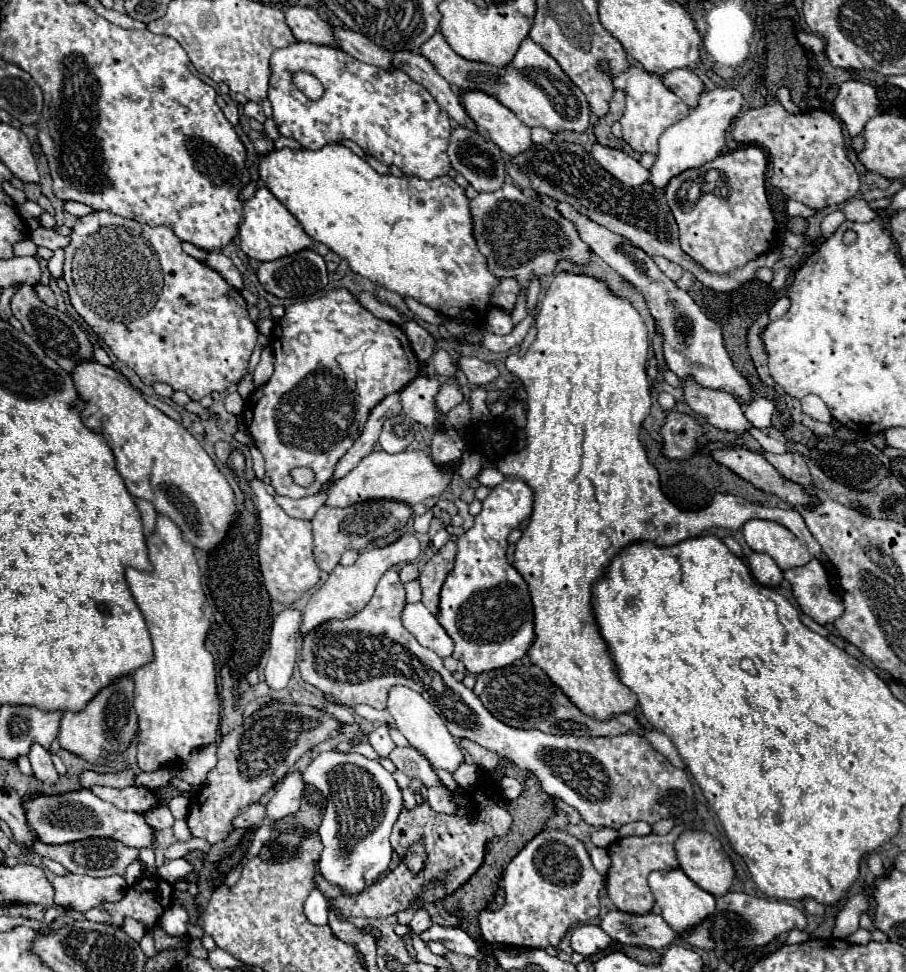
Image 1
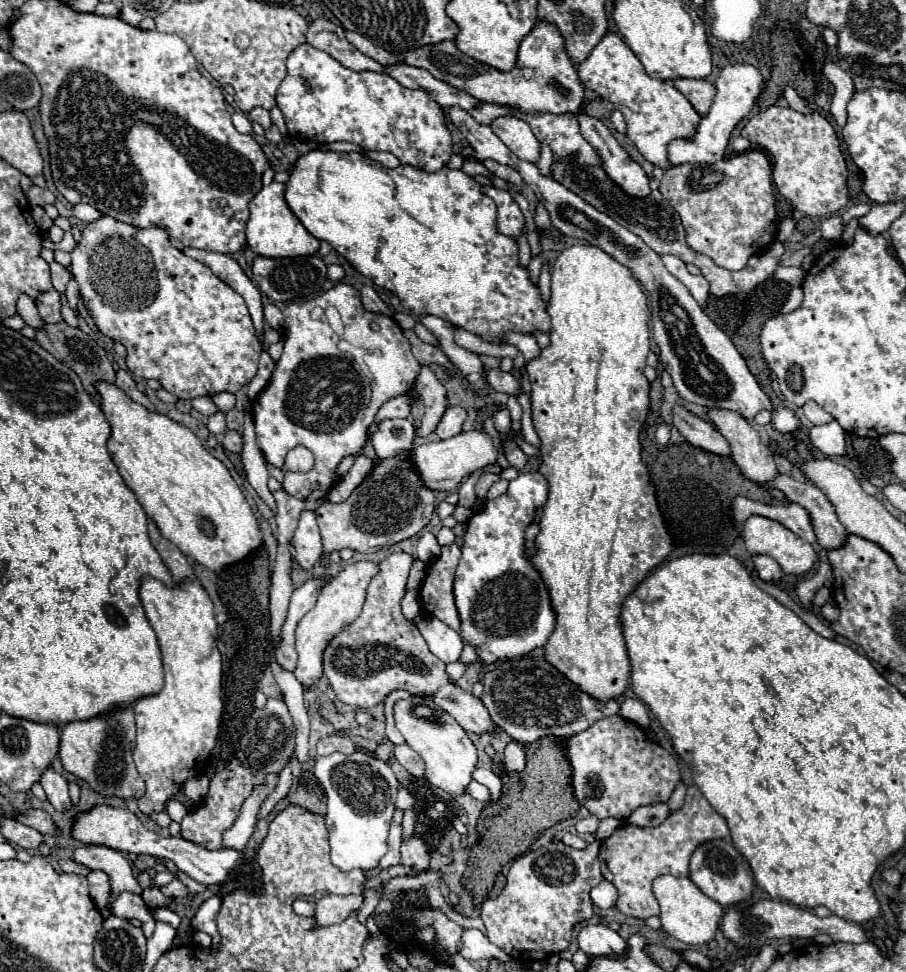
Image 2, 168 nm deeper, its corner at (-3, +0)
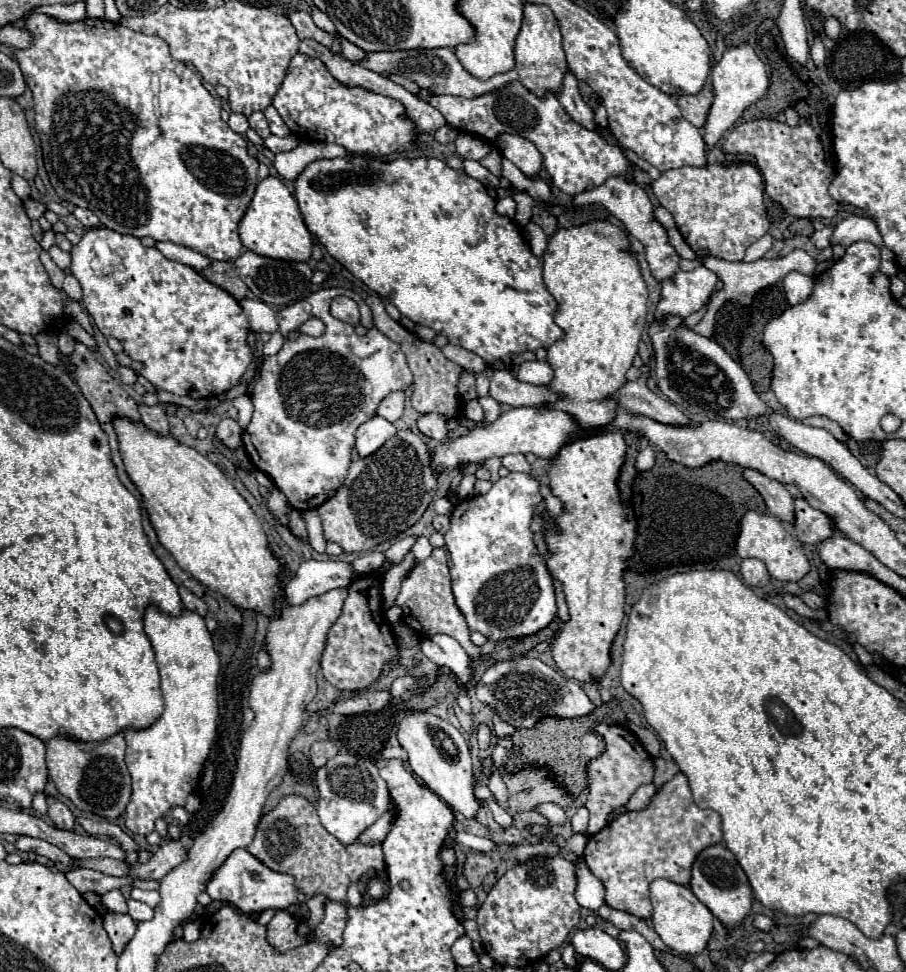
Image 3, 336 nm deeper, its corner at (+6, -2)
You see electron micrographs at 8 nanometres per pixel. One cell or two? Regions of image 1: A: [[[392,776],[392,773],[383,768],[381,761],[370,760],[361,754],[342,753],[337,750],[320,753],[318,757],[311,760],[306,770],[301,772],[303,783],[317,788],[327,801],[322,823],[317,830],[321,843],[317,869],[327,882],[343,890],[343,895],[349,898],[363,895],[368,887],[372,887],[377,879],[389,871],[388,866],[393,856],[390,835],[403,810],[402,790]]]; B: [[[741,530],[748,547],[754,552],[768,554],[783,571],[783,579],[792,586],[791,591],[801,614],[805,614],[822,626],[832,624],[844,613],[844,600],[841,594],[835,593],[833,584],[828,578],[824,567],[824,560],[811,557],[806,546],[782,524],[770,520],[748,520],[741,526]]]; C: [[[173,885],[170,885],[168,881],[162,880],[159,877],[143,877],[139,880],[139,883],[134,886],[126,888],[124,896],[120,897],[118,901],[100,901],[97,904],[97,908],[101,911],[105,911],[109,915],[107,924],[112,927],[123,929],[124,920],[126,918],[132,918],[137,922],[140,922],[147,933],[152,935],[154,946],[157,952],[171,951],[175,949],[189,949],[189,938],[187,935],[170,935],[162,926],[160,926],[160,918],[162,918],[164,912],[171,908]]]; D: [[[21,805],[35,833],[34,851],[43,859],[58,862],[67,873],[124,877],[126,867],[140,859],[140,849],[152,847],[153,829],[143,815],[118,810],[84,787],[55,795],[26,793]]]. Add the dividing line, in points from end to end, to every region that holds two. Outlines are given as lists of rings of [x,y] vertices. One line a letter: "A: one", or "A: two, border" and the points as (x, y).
A: one
B: two, border (811, 557), (806, 563), (783, 571)
C: one
D: two, border (36, 839), (45, 843), (60, 844), (103, 836), (119, 839), (139, 849)

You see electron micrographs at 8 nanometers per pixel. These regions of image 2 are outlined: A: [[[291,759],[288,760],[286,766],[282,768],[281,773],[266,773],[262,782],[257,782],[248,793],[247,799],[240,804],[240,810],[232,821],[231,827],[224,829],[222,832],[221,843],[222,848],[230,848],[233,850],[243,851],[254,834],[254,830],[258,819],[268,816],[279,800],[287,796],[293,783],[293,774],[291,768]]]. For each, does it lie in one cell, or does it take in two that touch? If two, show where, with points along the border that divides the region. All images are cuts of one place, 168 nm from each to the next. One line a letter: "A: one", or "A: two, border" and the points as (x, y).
A: two, border (280, 773), (274, 790), (262, 802), (257, 812), (258, 818)

